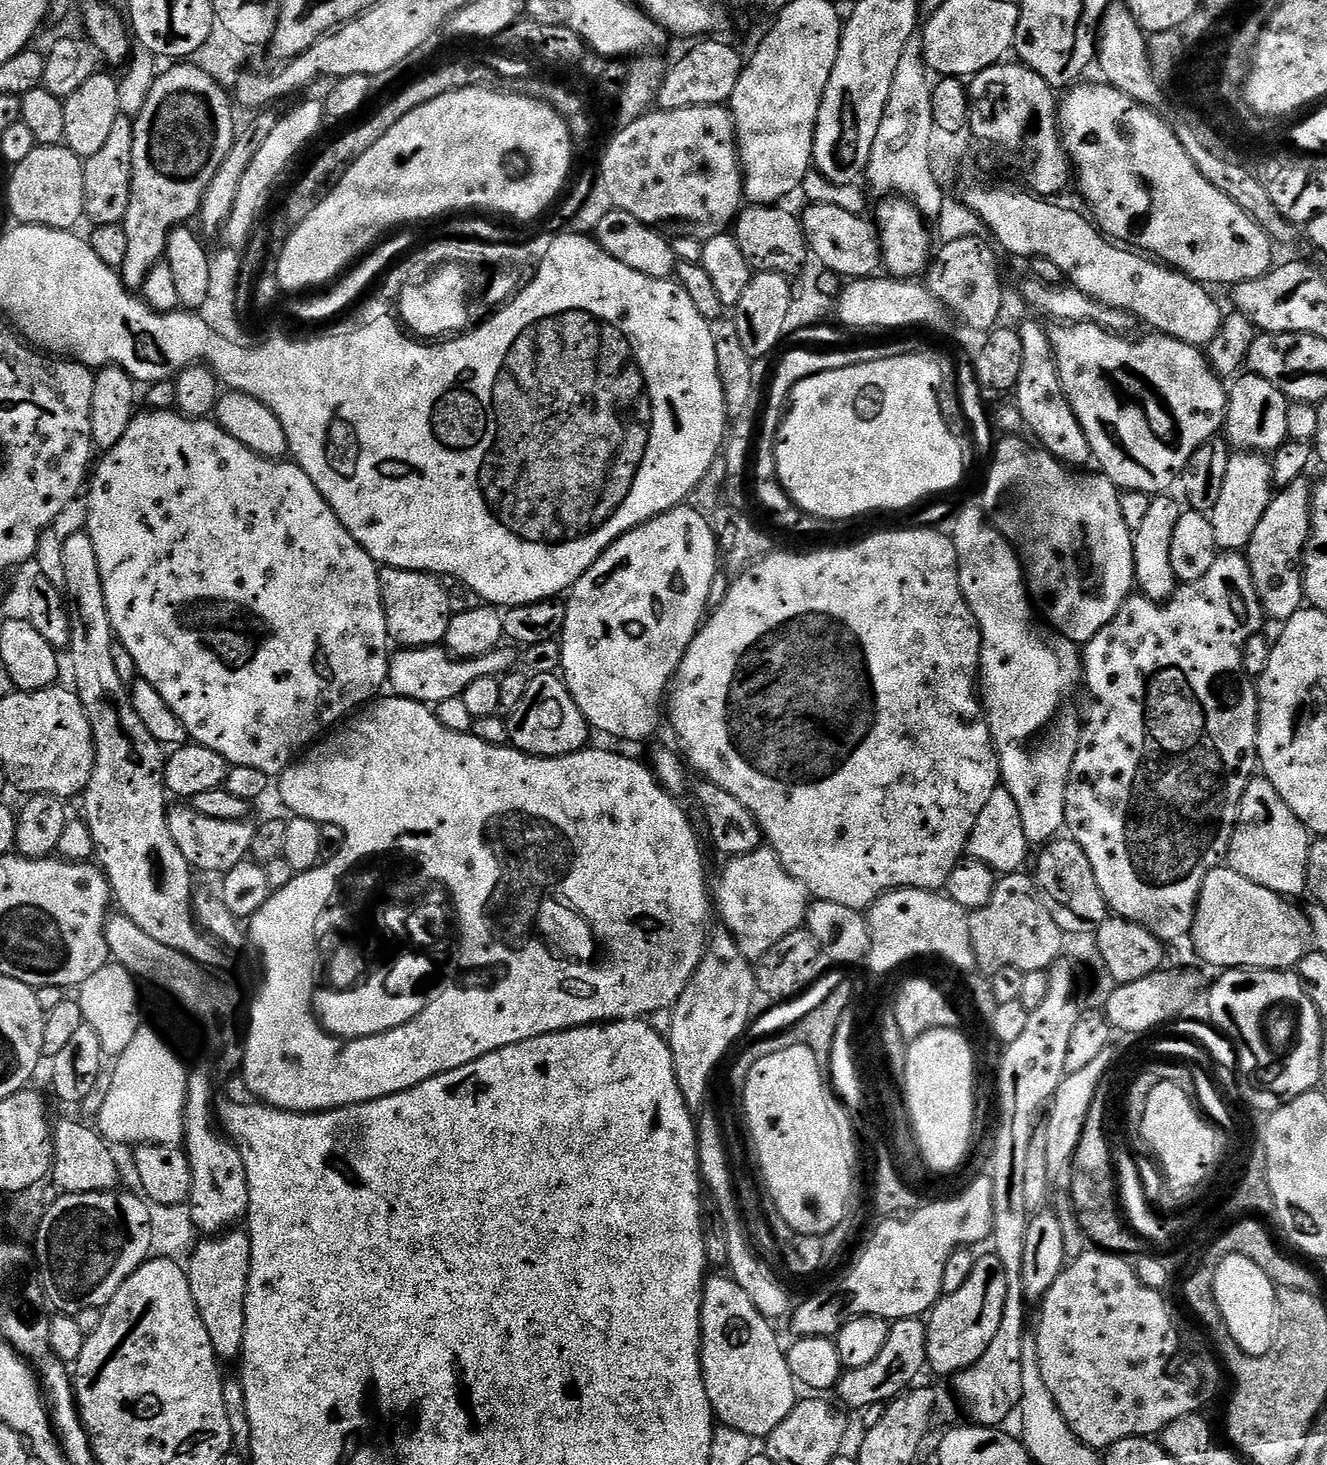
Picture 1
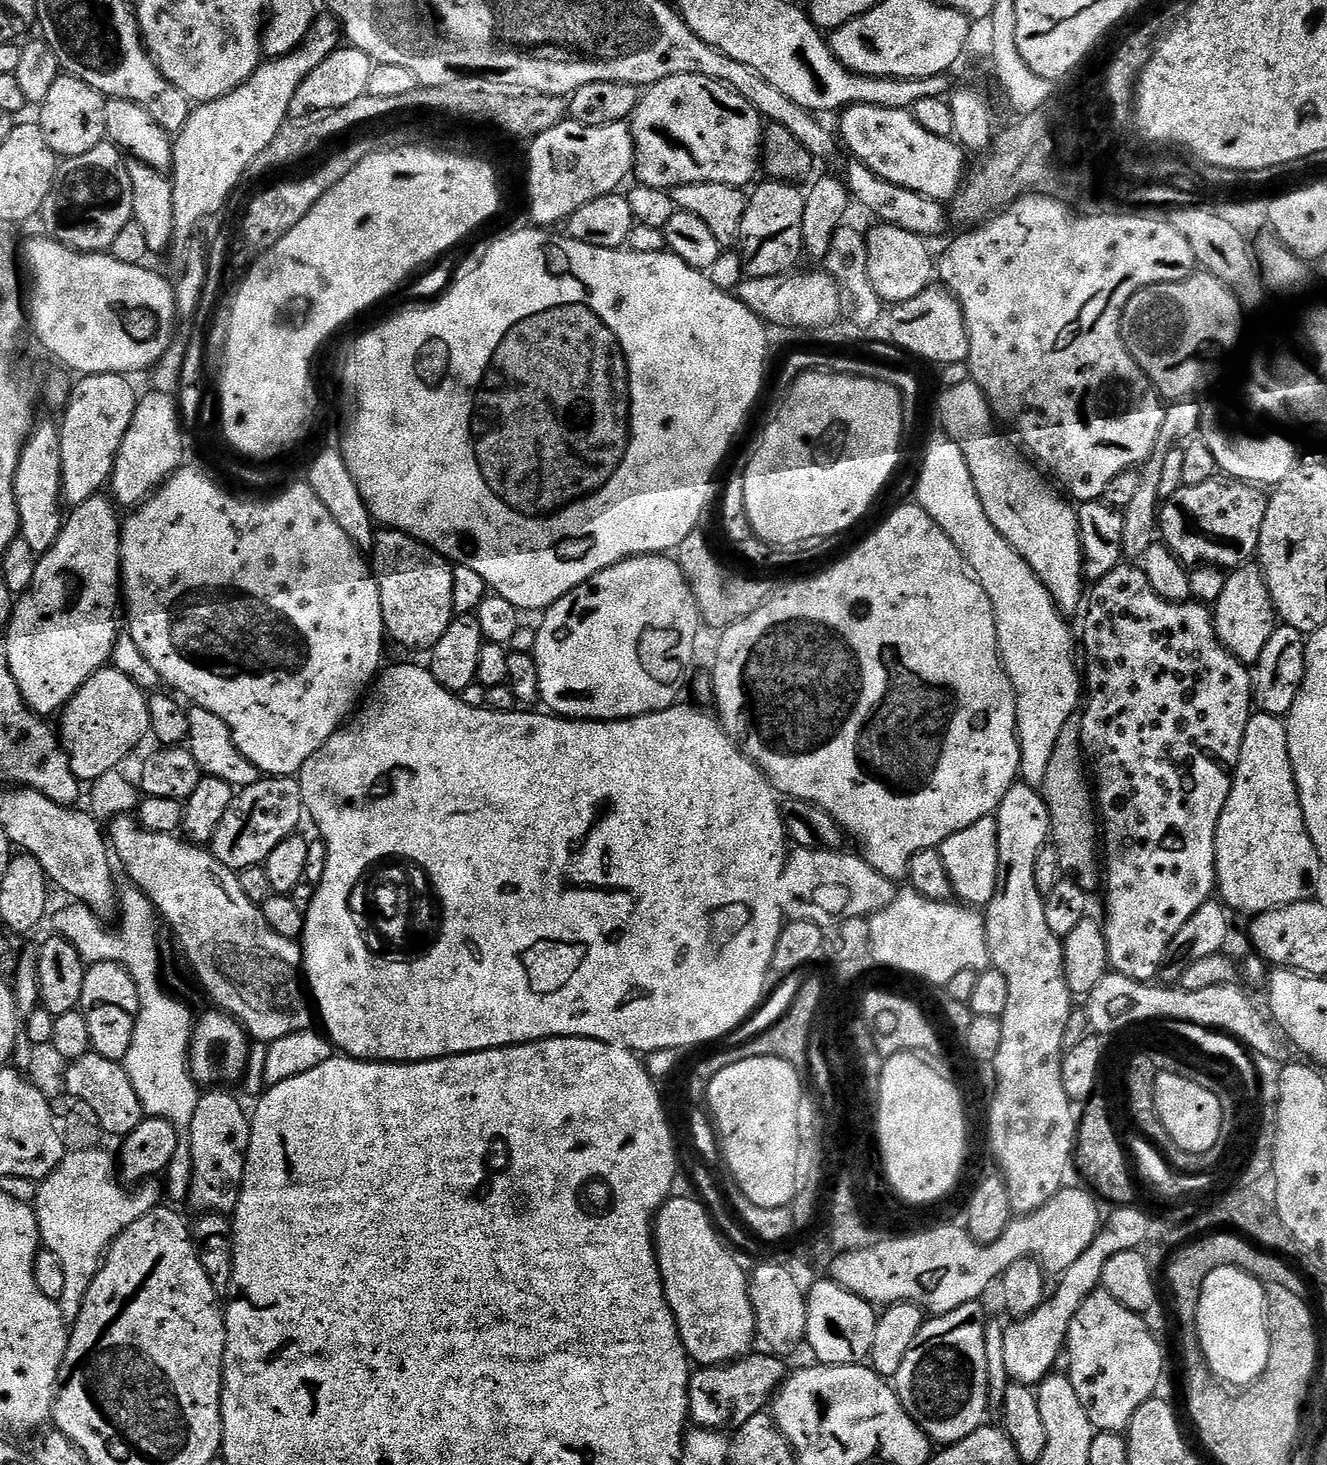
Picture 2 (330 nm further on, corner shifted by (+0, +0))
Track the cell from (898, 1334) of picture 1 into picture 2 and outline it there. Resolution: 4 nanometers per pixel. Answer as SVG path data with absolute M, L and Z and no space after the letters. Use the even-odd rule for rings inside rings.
M756 1350L731 1364L697 1367L688 1378L688 1415L691 1423L701 1429L735 1430L750 1422L754 1414L765 1411L771 1405L777 1388L784 1383L784 1364L781 1357Z

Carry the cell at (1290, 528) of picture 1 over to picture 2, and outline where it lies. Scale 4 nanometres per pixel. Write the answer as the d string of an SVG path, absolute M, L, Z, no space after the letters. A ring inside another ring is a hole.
M1245 566L1227 573L1226 586L1214 606L1214 619L1216 637L1225 650L1243 665L1255 665L1266 642L1270 642L1270 634L1274 634L1278 626L1276 608L1272 605L1264 574L1259 567Z

